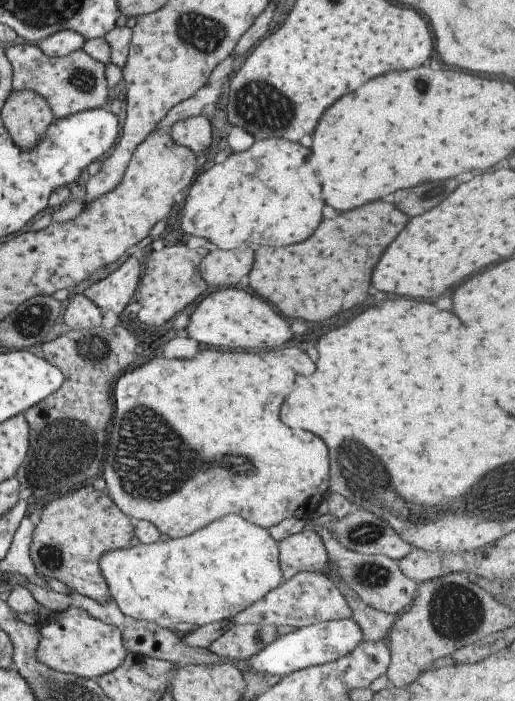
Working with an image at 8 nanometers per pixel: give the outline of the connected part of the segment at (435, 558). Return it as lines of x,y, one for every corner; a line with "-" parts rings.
412,547
409,554
398,560
399,572
417,585
441,577
441,555

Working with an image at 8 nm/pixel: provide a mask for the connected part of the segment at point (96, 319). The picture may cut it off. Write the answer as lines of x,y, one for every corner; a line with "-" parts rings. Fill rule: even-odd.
73,293
62,313
63,322
71,329
101,326
102,313
83,293

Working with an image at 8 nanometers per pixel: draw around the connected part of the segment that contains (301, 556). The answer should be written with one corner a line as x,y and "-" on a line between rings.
302,529
277,543
282,582
299,571
323,572
328,562
325,545
314,530

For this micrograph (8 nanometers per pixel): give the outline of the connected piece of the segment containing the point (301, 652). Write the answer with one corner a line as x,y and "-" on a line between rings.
351,617
318,622
306,627
299,627
288,634
279,635
245,662
248,664
249,673
267,676
275,674
275,676
281,677
296,670
337,660
349,654
361,641
361,628

